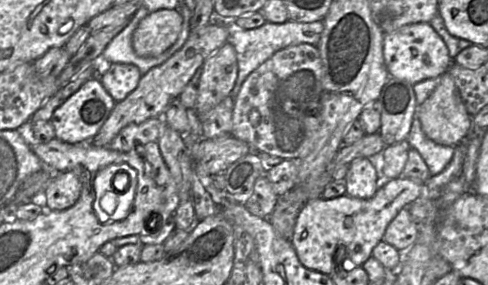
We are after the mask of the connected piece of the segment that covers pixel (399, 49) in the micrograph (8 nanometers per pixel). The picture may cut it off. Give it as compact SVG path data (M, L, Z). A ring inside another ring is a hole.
M420 22L401 26L383 36L383 58L389 77L404 80L411 85L440 77L453 62L442 38L429 23Z

